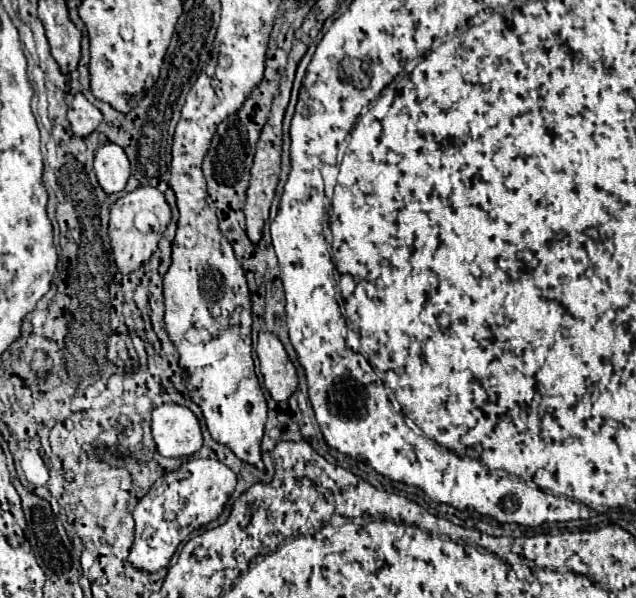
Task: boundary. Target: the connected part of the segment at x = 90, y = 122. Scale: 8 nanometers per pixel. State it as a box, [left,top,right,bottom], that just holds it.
[66,94,102,138]

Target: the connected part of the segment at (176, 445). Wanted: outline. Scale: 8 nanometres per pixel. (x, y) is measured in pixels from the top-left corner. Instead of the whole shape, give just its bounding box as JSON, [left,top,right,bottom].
[152,404,202,458]

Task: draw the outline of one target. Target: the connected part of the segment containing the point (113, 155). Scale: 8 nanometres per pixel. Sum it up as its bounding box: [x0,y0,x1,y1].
[94,144,130,194]

